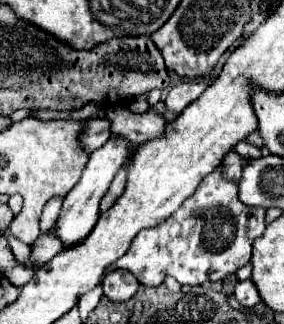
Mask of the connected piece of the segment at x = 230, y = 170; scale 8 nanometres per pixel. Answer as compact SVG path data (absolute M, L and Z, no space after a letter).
M230 150L226 156L224 156L224 160L222 160L222 164L220 164L220 172L230 180L230 182L236 182L236 184L240 184L240 172L244 170L244 162L250 162L248 158L242 158L236 150Z

